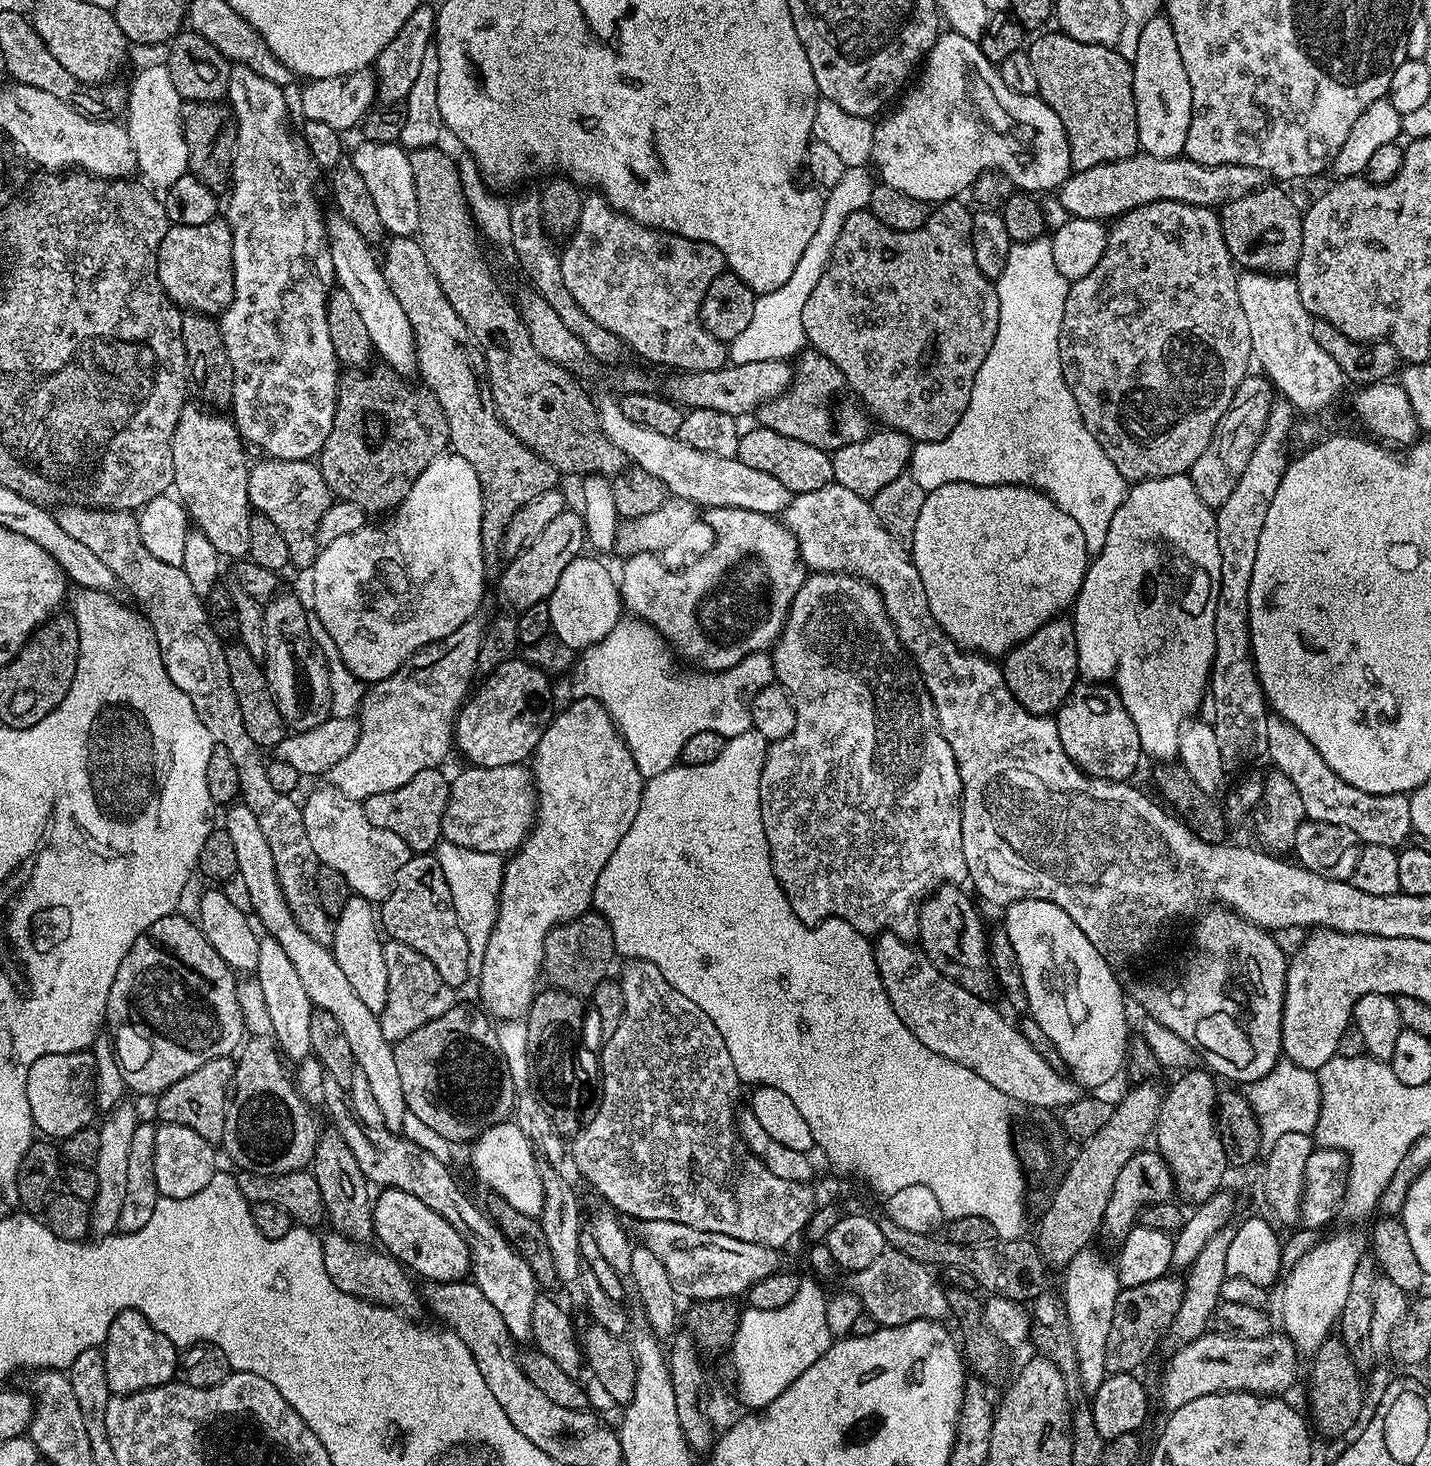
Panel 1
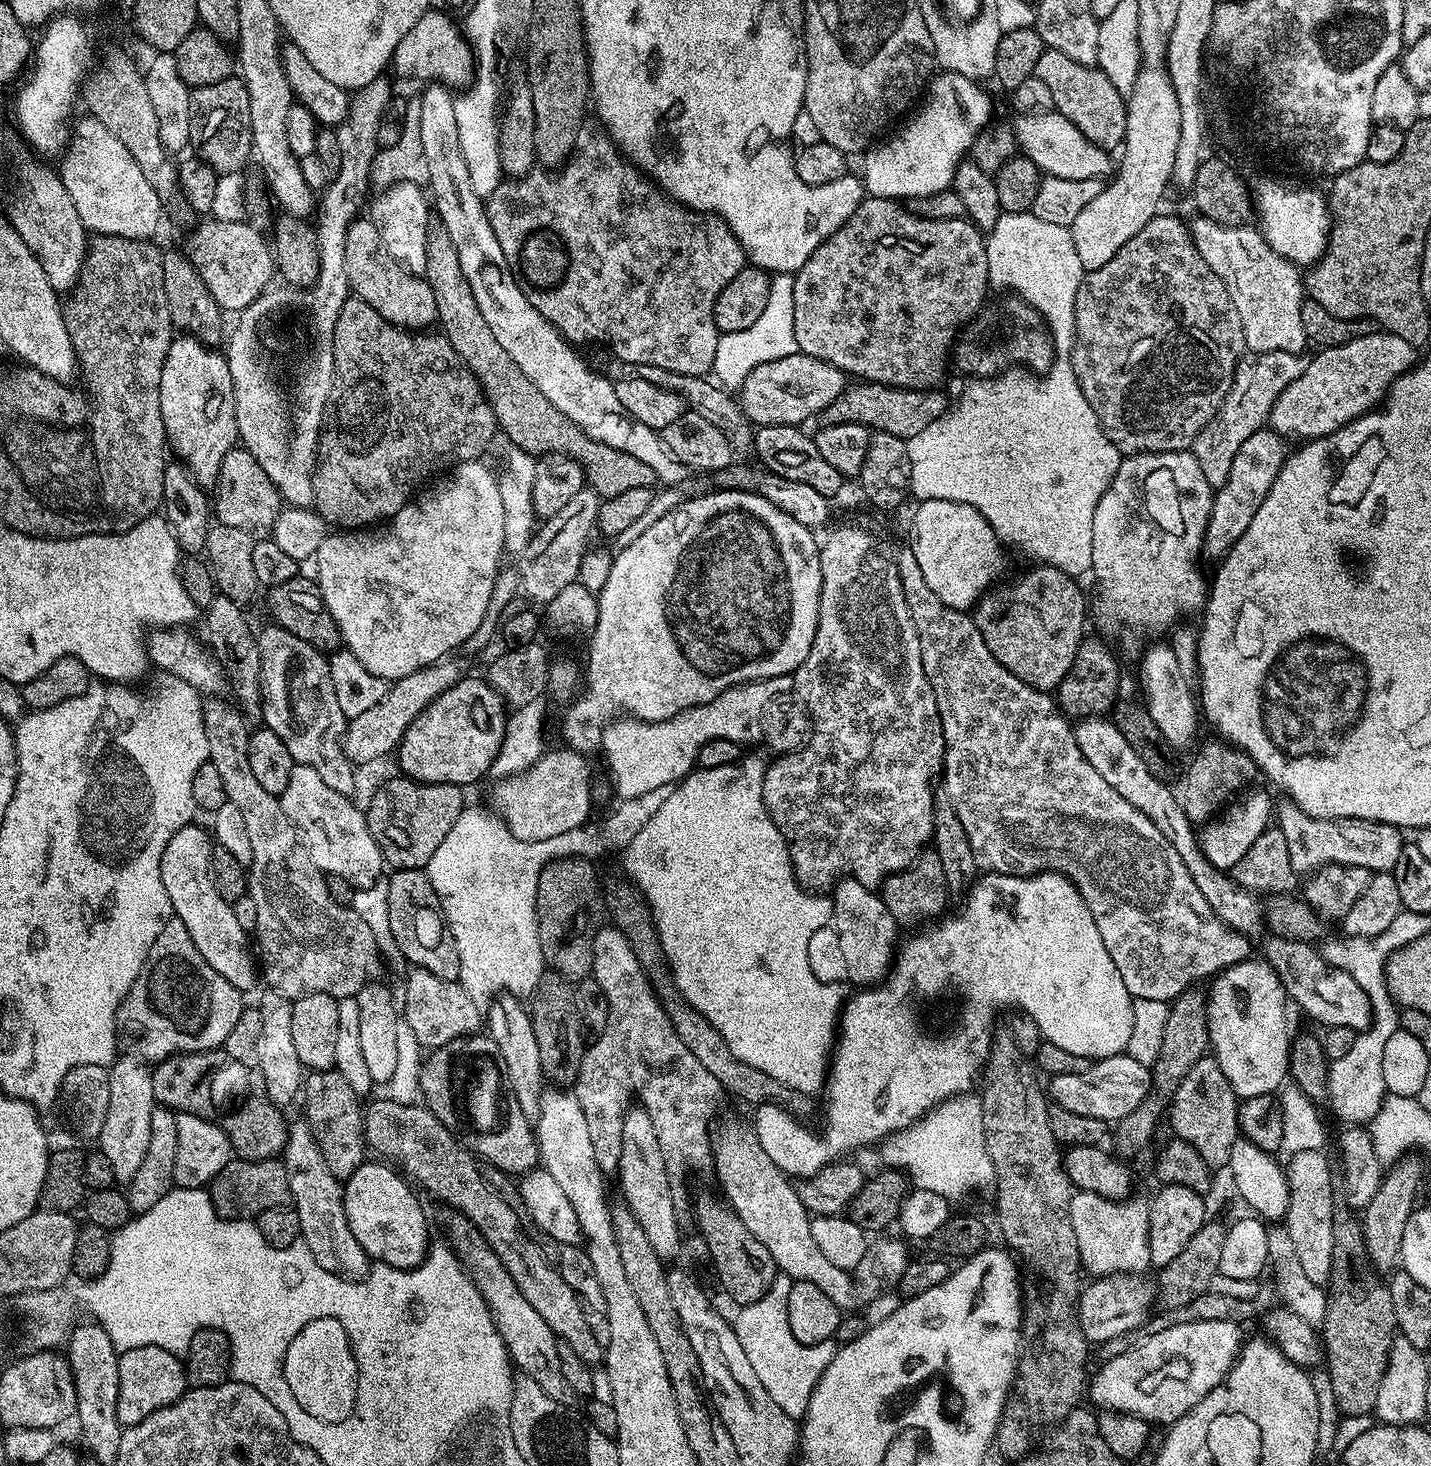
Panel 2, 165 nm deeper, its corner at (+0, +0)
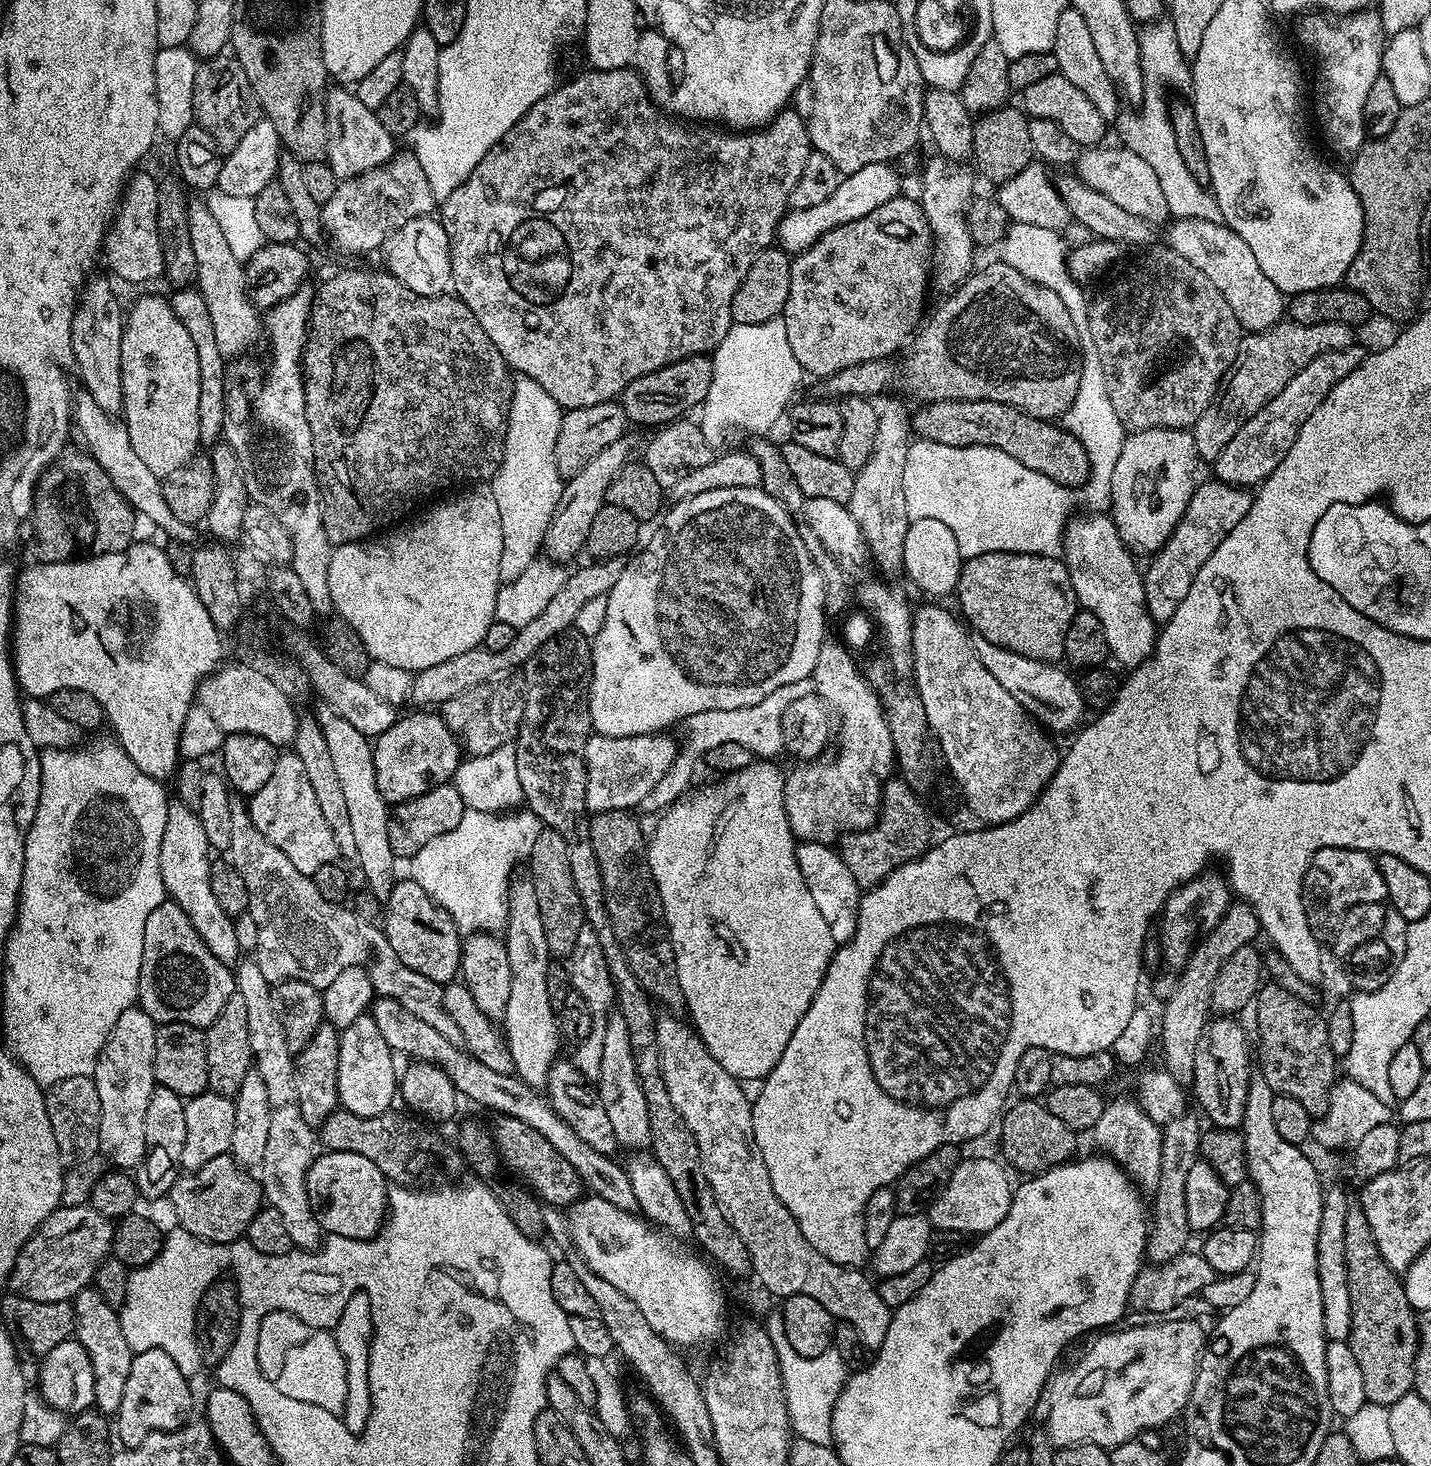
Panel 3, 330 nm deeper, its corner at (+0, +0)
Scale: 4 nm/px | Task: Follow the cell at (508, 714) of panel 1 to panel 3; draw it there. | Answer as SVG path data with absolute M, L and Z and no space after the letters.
M432 710L412 711L416 712L401 715L390 730L375 737L372 746L374 778L378 778L378 790L389 806L418 798L440 784L449 783L462 759L461 741L439 714Z

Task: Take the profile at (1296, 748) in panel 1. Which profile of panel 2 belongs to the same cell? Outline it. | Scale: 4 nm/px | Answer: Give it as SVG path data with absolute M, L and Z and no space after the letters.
M1291 802L1275 809L1275 823L1286 834L1286 847L1290 850L1290 866L1297 874L1319 872L1328 864L1345 864L1355 868L1365 868L1371 872L1391 872L1398 862L1406 843L1405 833L1386 822L1374 822L1362 818L1342 818L1341 820L1319 820L1301 810Z

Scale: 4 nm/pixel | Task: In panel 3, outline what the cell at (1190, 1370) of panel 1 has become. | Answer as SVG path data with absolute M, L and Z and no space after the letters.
M1195 1320L1162 1322L1124 1331L1108 1330L1108 1338L1094 1342L1087 1358L1076 1367L1062 1394L1058 1394L1055 1408L1049 1414L1046 1435L1057 1449L1075 1444L1093 1444L1105 1450L1117 1448L1122 1442L1137 1439L1147 1428L1168 1424L1184 1407L1189 1407L1192 1387L1196 1381L1196 1367L1206 1343L1206 1332Z

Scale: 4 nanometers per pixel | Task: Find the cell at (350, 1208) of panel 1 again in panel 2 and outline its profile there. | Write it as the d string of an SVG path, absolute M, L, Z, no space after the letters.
M335 1070L326 1072L309 1071L302 1080L302 1101L310 1130L318 1142L318 1150L322 1150L322 1158L326 1166L330 1166L330 1174L343 1182L347 1180L360 1164L365 1163L366 1145L364 1143L364 1113L362 1100L350 1090L350 1082L342 1078Z

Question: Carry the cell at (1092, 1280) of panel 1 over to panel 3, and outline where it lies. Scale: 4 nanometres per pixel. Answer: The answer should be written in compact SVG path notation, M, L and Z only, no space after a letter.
M1109 1099L1102 1110L1102 1118L1098 1118L1092 1127L1090 1139L1101 1148L1099 1151L1107 1159L1116 1161L1141 1189L1155 1189L1162 1170L1162 1128L1140 1109L1135 1099Z

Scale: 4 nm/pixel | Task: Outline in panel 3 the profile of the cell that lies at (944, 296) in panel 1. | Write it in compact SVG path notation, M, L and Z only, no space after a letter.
M907 194L882 202L870 214L822 234L793 259L790 270L790 298L786 298L782 319L794 358L798 358L805 373L827 378L846 366L895 357L917 327L916 315L924 300L924 279L927 281L929 276L928 223L919 203Z

